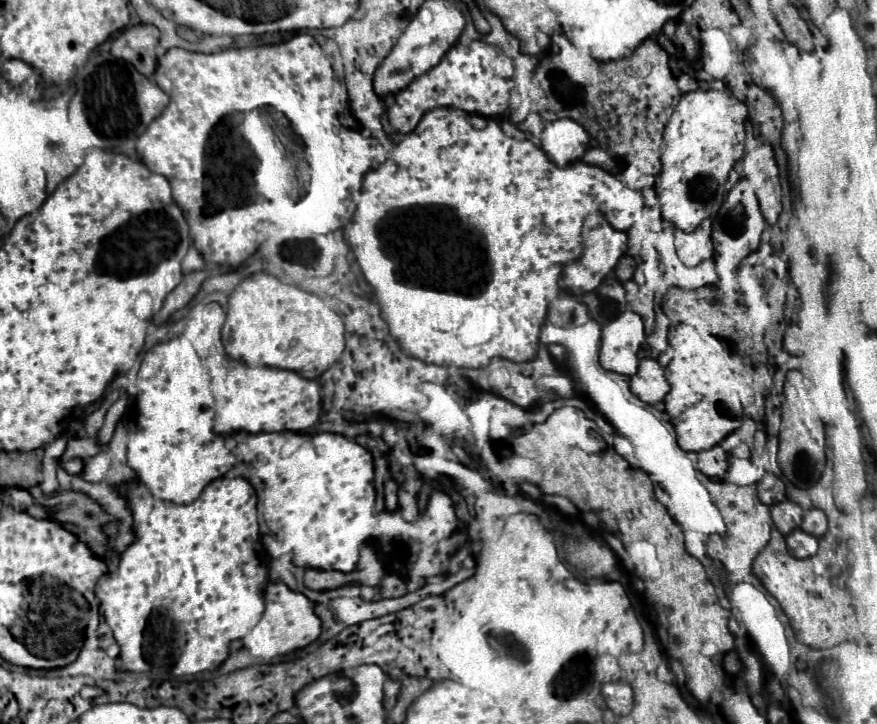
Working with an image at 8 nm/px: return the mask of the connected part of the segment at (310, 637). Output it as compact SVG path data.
M270 581L264 587L264 597L266 597L266 611L264 611L262 619L248 635L242 637L242 645L260 663L270 663L276 657L290 655L298 649L304 649L312 641L316 641L316 637L320 637L322 621L314 611L314 603L304 593L292 591L282 581Z

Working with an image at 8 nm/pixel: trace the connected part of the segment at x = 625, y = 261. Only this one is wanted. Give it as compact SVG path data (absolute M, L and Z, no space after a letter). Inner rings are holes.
M624 255L624 257L620 259L620 263L616 265L616 277L618 277L620 281L628 281L628 279L632 279L634 269L636 269L636 261L634 261L630 255Z

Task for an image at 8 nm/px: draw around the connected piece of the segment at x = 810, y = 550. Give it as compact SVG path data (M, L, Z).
M802 529L792 531L792 533L786 537L786 543L788 543L792 555L798 557L798 559L810 557L810 555L814 555L814 553L818 551L818 539L812 537L812 535L808 535L808 533L804 533Z

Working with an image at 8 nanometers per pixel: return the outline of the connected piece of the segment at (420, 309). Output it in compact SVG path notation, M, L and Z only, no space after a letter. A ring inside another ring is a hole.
M436 109L436 111L428 111L420 125L424 127L416 127L410 135L406 135L406 139L394 147L392 153L400 153L406 157L394 157L394 163L390 163L390 167L380 169L380 171L370 171L364 177L362 183L362 197L360 203L356 207L356 211L366 211L358 217L354 217L350 221L350 225L344 229L344 233L348 235L348 243L356 255L356 265L362 269L366 283L372 283L374 293L380 301L382 307L382 317L390 327L390 335L400 343L402 351L410 357L416 357L424 363L436 363L436 365L456 365L456 367L484 367L488 365L488 361L496 355L512 359L512 361L528 361L536 355L536 341L542 329L542 323L546 319L546 311L548 305L558 297L560 287L558 287L558 279L560 279L560 271L566 263L580 259L582 255L582 237L580 237L580 229L584 223L584 217L588 213L596 213L602 211L602 207L608 207L608 223L618 229L618 231L628 231L630 225L634 223L632 213L636 211L636 207L640 205L636 199L638 195L630 189L626 189L624 195L624 185L610 175L608 171L594 167L594 165L586 165L584 161L576 161L568 167L558 167L556 163L552 163L544 151L534 145L530 139L512 139L508 135L504 135L504 131L500 129L500 125L494 119L488 119L484 129L474 129L470 123L468 113L460 111L460 109ZM418 239L422 239L422 253L416 253L418 247ZM464 303L486 303L486 305L494 305L500 311L500 323L502 323L502 331L500 335L496 335L490 343L486 345L478 345L478 347L466 347L464 343L460 343L458 335L454 333L452 327L456 327L456 315L460 315L460 311L464 309Z

